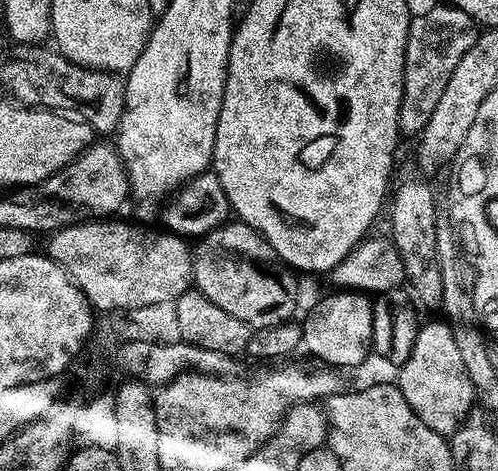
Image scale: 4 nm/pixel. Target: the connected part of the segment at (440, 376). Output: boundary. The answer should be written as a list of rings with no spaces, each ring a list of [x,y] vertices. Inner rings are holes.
[[[424,322],[417,333],[417,341],[413,345],[413,353],[398,368],[397,385],[409,401],[413,413],[433,429],[433,433],[450,437],[457,428],[467,420],[477,403],[473,389],[473,381],[469,381],[469,373],[457,349],[457,341],[453,338],[451,324]]]

